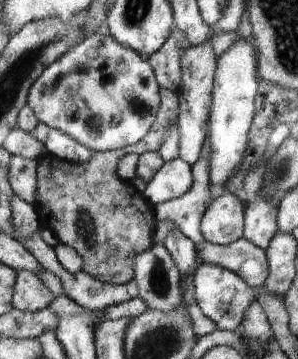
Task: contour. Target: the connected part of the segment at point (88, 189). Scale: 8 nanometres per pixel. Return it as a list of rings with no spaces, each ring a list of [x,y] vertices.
[[[160,88],[161,104],[156,121],[148,135],[130,147],[124,147],[116,151],[99,152],[94,151],[94,157],[86,163],[74,163],[57,158],[54,155],[40,159],[38,162],[38,203],[36,203],[41,227],[50,229],[62,244],[73,247],[82,256],[84,261],[83,271],[92,277],[114,285],[124,285],[135,279],[136,255],[152,251],[154,243],[154,223],[148,223],[146,217],[150,217],[150,202],[136,203],[136,197],[142,197],[142,193],[130,183],[120,179],[118,169],[120,159],[128,154],[144,154],[146,152],[158,152],[164,147],[164,141],[168,139],[168,129],[179,115],[179,97],[177,92],[171,88]]]

